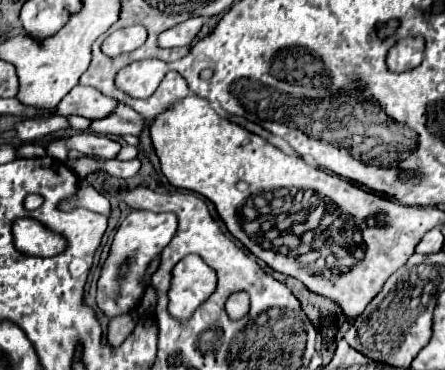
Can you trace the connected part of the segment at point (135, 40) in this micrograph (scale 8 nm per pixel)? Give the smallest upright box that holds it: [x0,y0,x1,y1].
[101,27,147,55]

